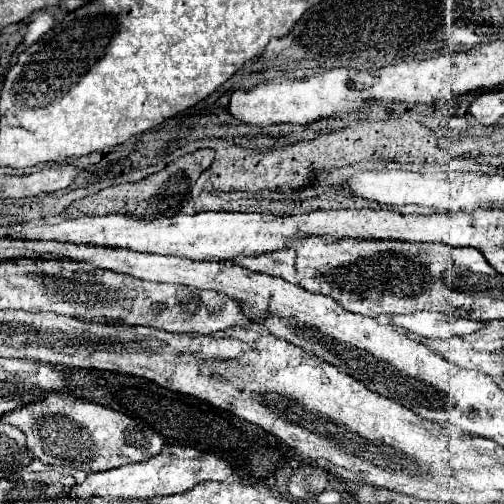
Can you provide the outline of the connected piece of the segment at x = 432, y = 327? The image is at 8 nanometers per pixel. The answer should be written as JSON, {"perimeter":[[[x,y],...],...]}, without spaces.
{"perimeter":[[[417,311],[409,315],[391,315],[391,325],[407,329],[427,339],[447,339],[447,337],[463,336],[475,332],[483,327],[484,323],[456,318],[445,313]]]}

